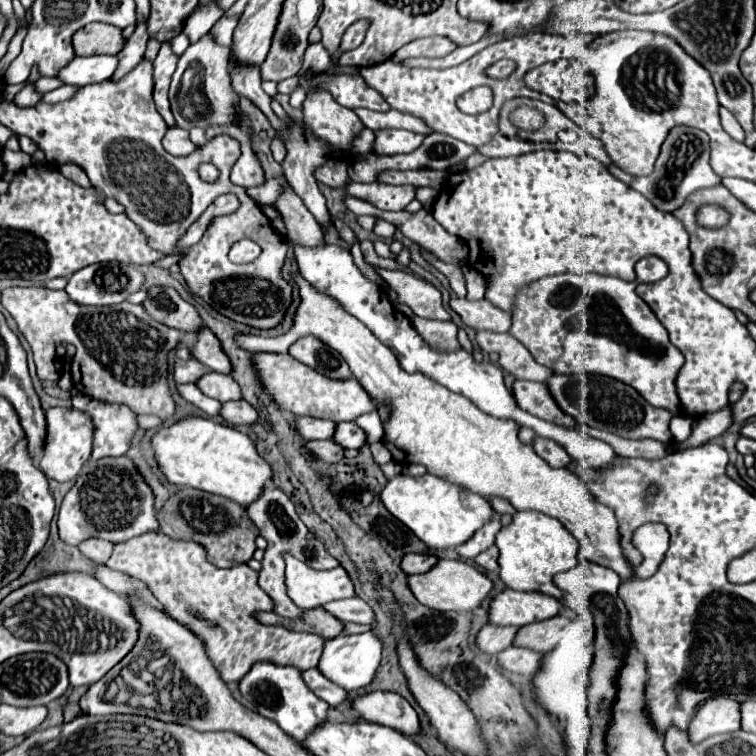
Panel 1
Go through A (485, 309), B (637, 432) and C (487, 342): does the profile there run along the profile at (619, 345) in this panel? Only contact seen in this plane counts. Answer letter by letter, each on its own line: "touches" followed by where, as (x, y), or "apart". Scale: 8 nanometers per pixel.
A: touches (511, 323)
B: touches (638, 393)
C: touches (529, 352)

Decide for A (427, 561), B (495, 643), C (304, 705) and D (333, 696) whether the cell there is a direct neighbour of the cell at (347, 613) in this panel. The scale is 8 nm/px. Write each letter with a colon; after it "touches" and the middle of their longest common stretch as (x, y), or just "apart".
A: apart
B: apart
C: apart
D: apart

